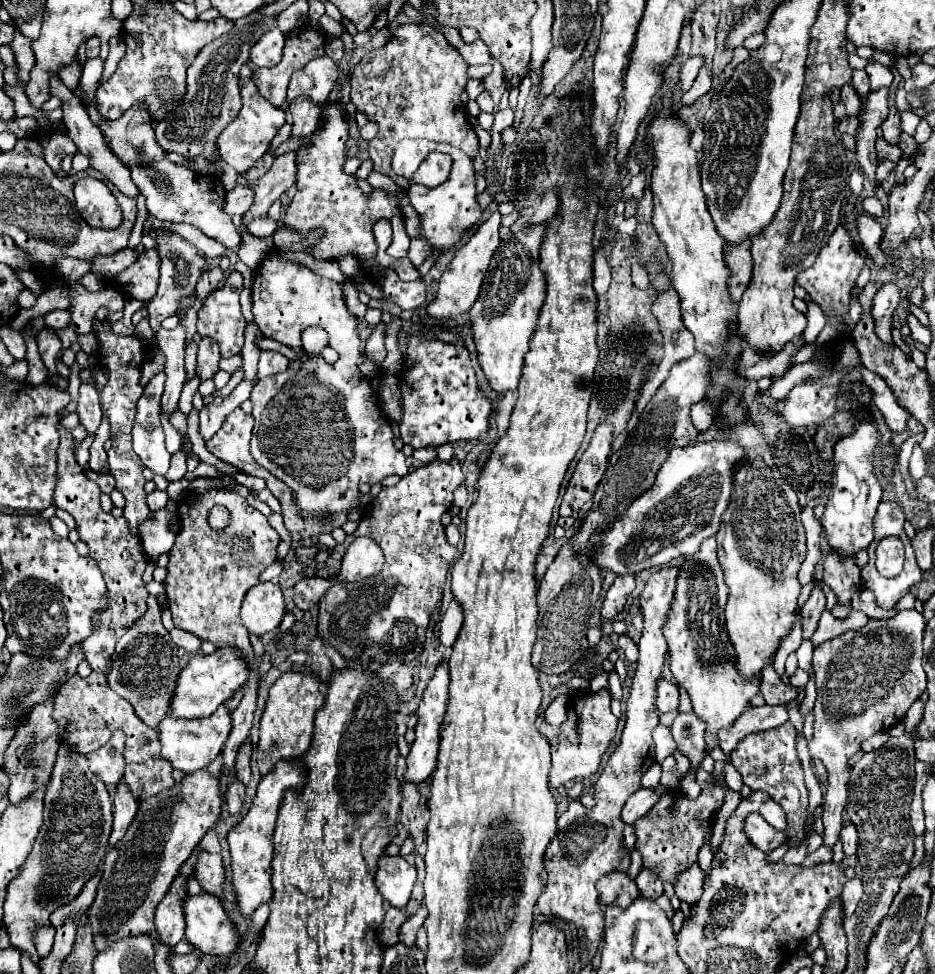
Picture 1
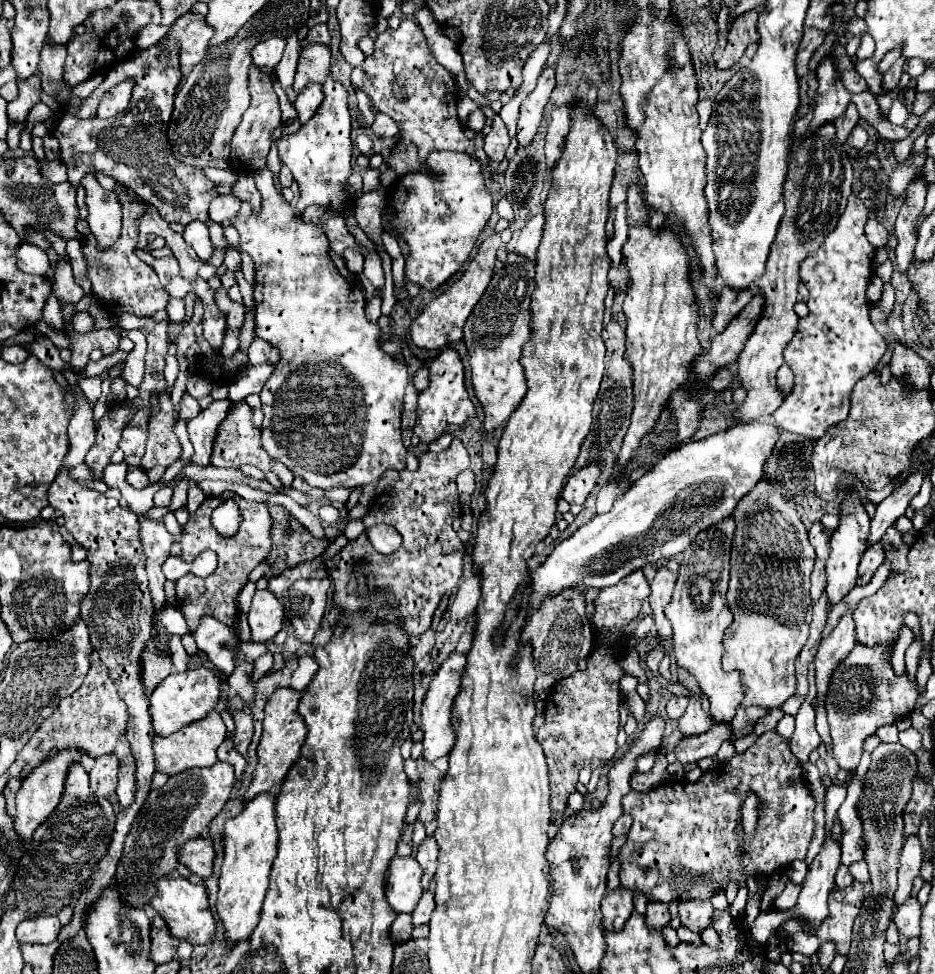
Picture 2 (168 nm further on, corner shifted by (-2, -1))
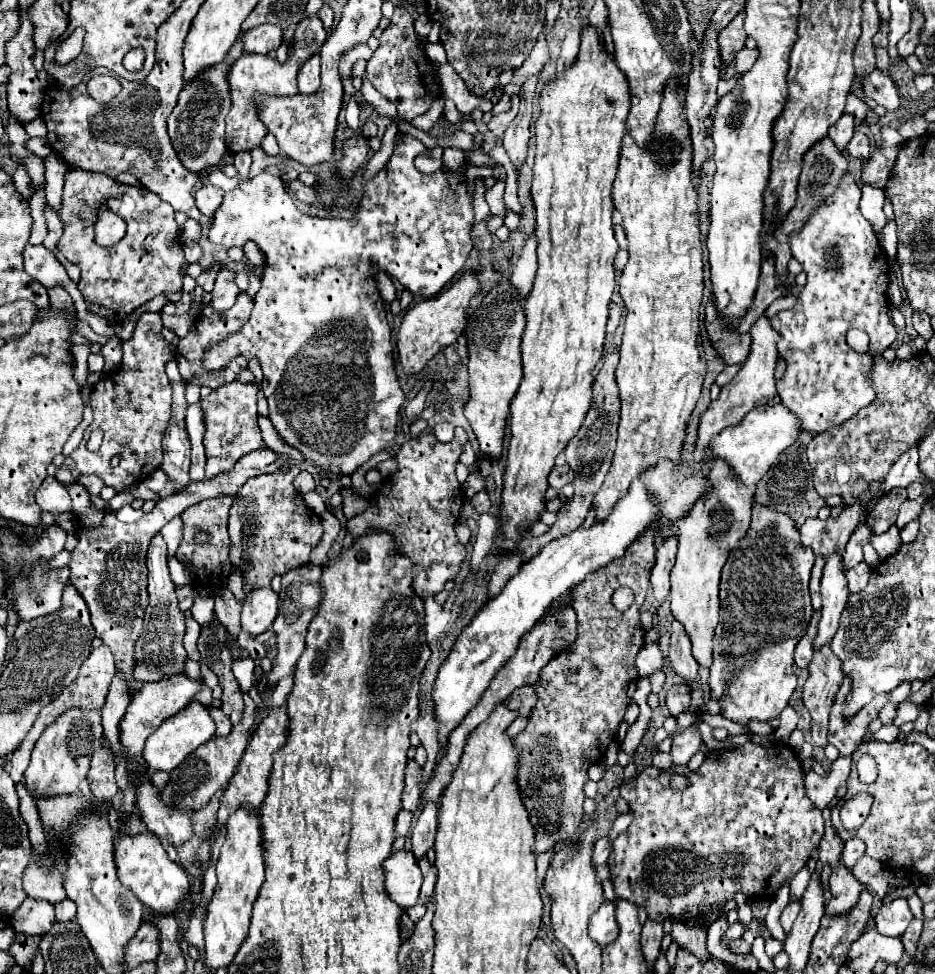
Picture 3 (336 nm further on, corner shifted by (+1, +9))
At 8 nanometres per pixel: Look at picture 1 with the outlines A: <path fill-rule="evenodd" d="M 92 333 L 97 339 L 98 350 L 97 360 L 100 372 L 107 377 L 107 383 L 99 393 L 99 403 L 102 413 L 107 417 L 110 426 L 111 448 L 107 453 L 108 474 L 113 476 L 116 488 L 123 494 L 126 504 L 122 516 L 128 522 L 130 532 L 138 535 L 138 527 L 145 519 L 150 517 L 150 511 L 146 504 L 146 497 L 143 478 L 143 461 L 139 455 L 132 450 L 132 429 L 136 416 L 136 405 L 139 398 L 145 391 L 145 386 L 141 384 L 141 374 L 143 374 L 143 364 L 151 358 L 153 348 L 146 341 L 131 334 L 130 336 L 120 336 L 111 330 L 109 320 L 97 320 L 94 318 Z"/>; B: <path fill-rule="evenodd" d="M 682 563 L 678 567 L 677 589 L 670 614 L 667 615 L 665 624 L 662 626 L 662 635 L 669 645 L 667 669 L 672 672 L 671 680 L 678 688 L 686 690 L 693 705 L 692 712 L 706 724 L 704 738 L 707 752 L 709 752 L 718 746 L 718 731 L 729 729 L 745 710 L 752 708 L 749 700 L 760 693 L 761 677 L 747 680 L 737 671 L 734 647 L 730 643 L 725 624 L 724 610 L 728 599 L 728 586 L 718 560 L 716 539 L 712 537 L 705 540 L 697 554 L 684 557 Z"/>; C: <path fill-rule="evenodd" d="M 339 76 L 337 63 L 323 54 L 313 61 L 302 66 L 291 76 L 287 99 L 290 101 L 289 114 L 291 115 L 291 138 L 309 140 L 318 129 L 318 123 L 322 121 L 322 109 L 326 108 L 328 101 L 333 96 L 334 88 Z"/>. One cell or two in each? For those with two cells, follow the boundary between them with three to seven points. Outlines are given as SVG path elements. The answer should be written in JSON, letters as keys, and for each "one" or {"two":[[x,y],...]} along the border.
{"A":"one","B":"one","C":{"two":[[290,101],[299,96],[309,97],[321,109]]}}

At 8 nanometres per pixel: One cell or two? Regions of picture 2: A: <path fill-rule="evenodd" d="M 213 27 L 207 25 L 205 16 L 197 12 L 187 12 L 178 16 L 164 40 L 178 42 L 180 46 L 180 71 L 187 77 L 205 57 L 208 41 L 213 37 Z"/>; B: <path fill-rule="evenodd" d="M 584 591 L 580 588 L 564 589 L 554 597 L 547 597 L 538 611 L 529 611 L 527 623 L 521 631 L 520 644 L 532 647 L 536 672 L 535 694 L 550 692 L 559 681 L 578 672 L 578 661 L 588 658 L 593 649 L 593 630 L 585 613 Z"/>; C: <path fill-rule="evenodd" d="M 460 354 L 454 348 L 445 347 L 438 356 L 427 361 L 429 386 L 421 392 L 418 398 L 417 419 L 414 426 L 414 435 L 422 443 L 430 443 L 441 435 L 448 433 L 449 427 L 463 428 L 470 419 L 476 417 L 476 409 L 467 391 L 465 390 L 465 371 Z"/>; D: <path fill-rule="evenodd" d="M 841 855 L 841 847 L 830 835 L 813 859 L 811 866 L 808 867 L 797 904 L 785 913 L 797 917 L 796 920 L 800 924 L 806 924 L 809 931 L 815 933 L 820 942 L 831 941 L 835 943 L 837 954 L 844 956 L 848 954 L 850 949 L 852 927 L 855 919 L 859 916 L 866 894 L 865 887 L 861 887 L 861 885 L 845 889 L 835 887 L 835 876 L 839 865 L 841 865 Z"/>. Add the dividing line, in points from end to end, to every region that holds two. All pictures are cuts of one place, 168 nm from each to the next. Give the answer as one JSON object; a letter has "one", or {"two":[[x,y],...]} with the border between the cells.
{"A":"one","B":"one","C":"one","D":{"two":[[835,887],[830,891],[827,898],[828,914],[815,933]]}}

